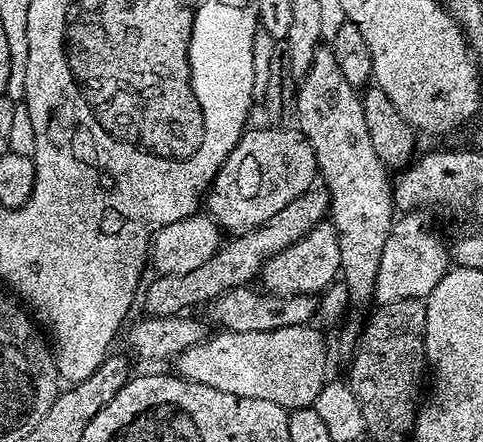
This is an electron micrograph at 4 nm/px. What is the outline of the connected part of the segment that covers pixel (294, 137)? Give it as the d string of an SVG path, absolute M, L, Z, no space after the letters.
M245 128L234 151L230 151L230 155L224 160L223 167L216 173L216 180L212 182L206 194L207 216L213 217L225 234L237 235L259 228L268 220L274 219L274 215L277 215L278 211L282 211L288 203L298 199L299 196L317 184L318 170L314 147L306 140L299 128L267 128Z

